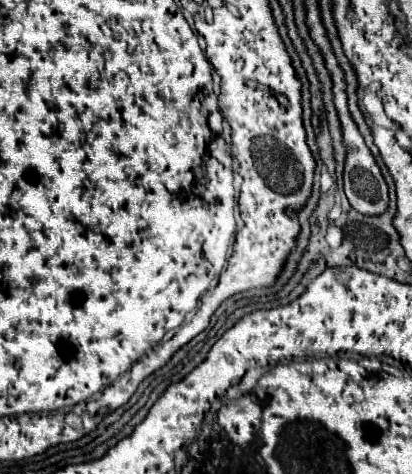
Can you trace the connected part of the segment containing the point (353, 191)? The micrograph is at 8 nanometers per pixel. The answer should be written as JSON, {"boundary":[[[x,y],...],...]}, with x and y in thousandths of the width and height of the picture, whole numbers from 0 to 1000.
{"boundary":[[[752,65],[752,78],[757,86],[767,91],[767,99],[777,103],[782,120],[786,120],[786,137],[791,146],[801,150],[801,162],[806,162],[806,200],[811,200],[811,222],[816,222],[816,234],[820,234],[820,251],[825,251],[825,268],[830,268],[830,302],[840,306],[840,348],[835,348],[835,407],[850,424],[850,432],[864,441],[864,445],[879,445],[883,454],[917,454],[917,445],[937,445],[942,437],[942,390],[927,373],[927,365],[917,361],[913,352],[913,340],[903,331],[903,323],[893,319],[879,285],[869,281],[869,268],[859,264],[850,238],[845,238],[845,222],[840,222],[840,196],[835,196],[835,167],[830,167],[830,150],[820,141],[820,129],[811,120],[811,112],[801,108],[801,91],[786,74],[786,65]]]}

